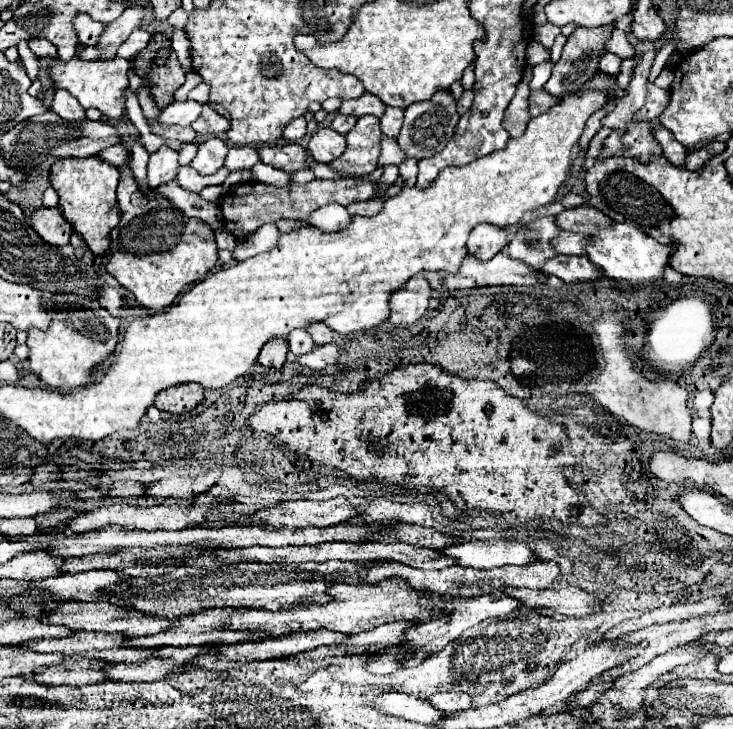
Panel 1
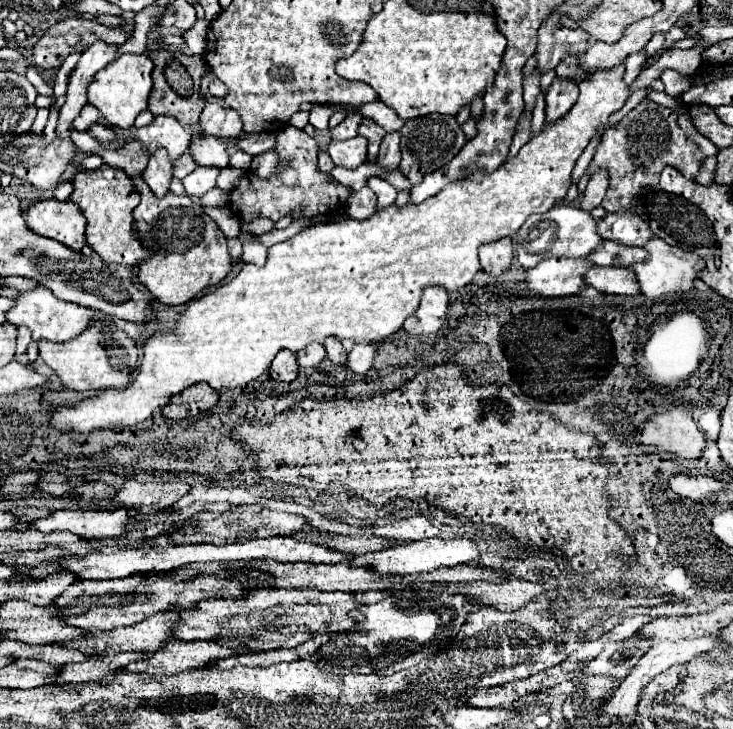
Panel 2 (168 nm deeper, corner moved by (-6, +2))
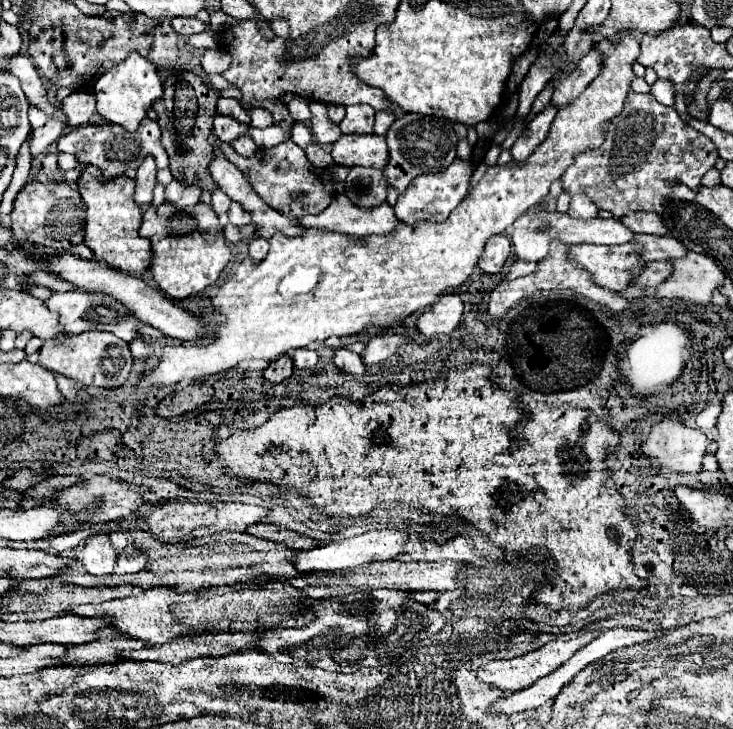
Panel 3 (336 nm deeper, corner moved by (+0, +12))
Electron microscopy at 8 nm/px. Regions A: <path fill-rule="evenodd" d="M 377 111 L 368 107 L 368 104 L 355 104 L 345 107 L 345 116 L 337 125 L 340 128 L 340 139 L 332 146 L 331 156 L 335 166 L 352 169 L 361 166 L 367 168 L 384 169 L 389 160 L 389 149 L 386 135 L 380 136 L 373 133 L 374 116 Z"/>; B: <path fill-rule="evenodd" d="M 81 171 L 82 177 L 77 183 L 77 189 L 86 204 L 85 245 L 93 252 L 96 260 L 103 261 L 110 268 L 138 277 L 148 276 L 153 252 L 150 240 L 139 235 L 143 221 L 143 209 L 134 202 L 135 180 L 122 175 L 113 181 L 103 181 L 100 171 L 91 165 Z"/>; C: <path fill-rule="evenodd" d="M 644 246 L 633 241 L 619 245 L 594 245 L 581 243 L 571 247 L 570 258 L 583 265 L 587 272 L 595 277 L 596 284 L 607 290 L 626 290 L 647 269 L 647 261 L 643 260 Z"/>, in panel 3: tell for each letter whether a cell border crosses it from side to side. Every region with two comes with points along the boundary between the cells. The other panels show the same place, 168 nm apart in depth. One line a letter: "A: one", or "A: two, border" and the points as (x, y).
A: two, border (372, 133), (352, 132), (343, 135)
B: one
C: one

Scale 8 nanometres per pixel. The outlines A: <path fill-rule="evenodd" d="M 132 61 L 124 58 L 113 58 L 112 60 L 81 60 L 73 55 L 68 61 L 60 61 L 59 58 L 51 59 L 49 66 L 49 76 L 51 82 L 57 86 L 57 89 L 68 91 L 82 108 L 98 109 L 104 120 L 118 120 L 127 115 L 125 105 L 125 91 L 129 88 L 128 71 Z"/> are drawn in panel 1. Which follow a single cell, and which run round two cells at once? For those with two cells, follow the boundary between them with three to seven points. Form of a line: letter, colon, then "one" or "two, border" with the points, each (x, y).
A: one

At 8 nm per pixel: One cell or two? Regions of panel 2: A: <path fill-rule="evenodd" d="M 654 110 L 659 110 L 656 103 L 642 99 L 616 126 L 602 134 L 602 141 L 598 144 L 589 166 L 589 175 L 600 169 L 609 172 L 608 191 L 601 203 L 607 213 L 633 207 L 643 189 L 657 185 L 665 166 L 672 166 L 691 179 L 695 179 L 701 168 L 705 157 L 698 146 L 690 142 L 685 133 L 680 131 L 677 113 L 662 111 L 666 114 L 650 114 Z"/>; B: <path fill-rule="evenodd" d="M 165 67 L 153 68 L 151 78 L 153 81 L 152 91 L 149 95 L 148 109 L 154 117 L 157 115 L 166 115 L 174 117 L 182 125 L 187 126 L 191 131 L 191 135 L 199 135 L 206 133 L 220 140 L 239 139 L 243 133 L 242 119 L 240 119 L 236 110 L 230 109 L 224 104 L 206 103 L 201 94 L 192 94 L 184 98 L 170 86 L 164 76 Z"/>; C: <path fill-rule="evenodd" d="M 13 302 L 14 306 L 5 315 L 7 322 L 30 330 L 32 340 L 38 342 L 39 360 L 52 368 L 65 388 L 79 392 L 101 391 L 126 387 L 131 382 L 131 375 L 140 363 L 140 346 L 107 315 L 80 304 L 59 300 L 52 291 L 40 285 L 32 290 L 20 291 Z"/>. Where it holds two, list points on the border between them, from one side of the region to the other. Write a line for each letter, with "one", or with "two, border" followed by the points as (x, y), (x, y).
A: one
B: two, border (205, 102), (198, 115), (198, 125), (204, 132)
C: two, border (107, 318), (95, 318), (74, 337), (65, 341), (51, 341), (49, 339), (37, 341)

